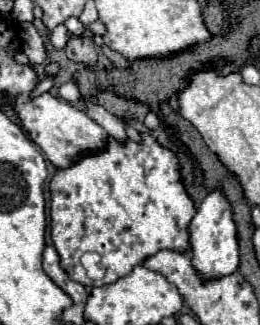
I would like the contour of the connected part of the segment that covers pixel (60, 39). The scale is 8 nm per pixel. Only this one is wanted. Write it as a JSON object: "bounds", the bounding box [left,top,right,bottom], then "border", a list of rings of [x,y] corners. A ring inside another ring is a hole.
{"bounds":[51,24,69,50],"border":[[[59,24],[57,28],[51,30],[51,42],[53,42],[53,46],[55,46],[57,50],[63,48],[63,46],[67,44],[67,40],[69,40],[69,32],[67,32],[67,28],[65,28],[63,24]]]}

